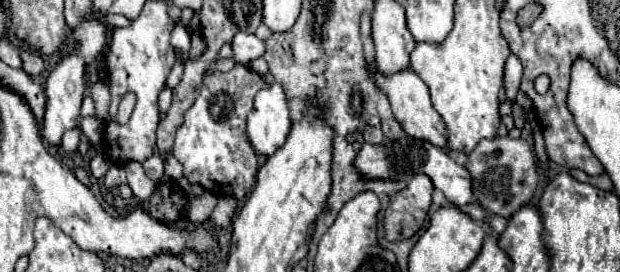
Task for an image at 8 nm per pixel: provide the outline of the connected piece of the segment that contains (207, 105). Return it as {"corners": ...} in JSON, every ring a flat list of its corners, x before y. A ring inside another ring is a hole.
{"corners":[[236,64,230,72,214,70,214,72,204,74,200,96,186,112,184,124,178,128,176,142,172,148,172,154,184,166,184,176,190,182,200,184,204,190,216,196,232,196,238,200,252,190,256,182,256,174,258,174,258,156,246,136,246,116,252,110,252,100,260,88,264,88,264,78,256,74,252,68,242,66,242,64]]}

